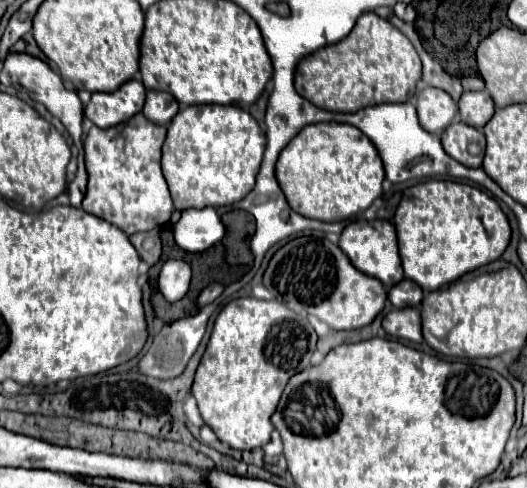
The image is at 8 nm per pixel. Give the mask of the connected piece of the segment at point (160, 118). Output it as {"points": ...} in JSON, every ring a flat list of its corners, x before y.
{"points":[[148,91,146,95,146,105,144,105,144,115,158,125,168,125,172,117,178,113,180,105,174,99,174,95,166,91]]}

